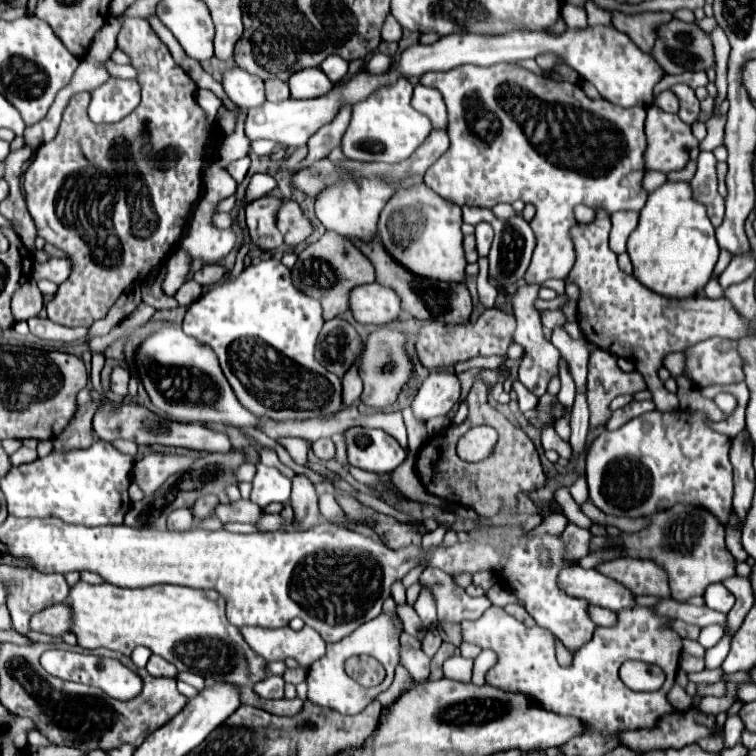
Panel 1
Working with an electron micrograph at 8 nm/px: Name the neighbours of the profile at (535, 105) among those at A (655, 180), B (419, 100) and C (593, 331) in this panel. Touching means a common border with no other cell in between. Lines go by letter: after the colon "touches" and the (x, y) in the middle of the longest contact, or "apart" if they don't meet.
A: touches (641, 184)
B: touches (441, 97)
C: touches (574, 250)

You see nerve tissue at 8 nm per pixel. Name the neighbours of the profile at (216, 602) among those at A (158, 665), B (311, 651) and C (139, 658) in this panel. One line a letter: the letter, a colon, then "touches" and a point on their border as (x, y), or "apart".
A: touches (166, 660)
B: touches (251, 647)
C: touches (144, 646)

